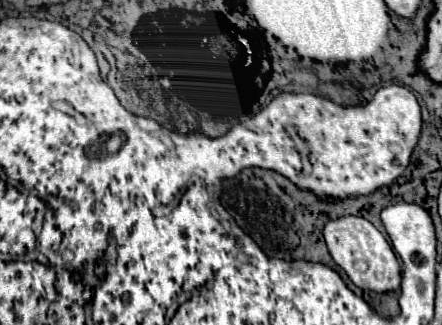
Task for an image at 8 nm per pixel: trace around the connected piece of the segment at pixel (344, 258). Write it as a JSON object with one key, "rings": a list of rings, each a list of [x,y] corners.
{"rings":[[[342,216],[338,220],[330,220],[324,226],[324,238],[334,262],[350,276],[350,280],[362,290],[388,292],[400,290],[402,272],[398,268],[398,260],[394,256],[388,240],[374,228],[372,222],[360,216]]]}

